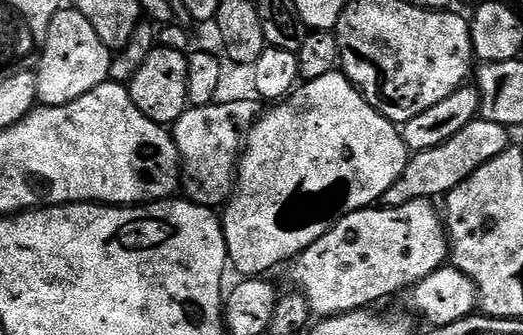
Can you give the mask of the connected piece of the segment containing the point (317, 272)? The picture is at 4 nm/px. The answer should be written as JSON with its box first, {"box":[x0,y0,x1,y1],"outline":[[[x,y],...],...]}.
{"box":[292,199,450,317],"outline":[[[416,199],[398,207],[374,205],[356,211],[340,219],[315,245],[292,260],[293,279],[301,286],[300,294],[307,297],[310,312],[317,317],[328,317],[372,308],[380,299],[389,299],[400,291],[408,292],[423,277],[431,277],[431,273],[446,266],[450,258],[449,236],[442,212],[433,206],[428,199]]]}

